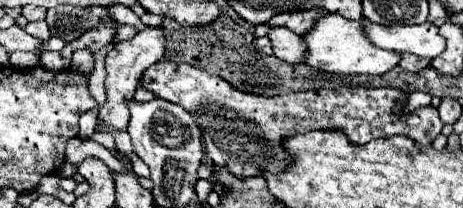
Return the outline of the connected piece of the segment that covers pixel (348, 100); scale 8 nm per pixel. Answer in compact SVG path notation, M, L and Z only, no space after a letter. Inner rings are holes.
M161 60L149 66L147 72L141 76L139 86L153 92L155 98L175 102L183 106L189 114L193 114L203 134L209 158L215 164L229 168L229 172L239 178L261 176L263 172L281 172L289 162L287 154L281 148L281 140L291 134L339 128L355 144L365 144L373 138L403 134L413 138L417 146L423 148L429 146L445 126L439 118L437 108L433 106L419 108L409 114L405 110L407 96L401 90L393 88L347 86L339 90L309 90L267 98L245 94L217 76L209 76L195 66L177 64L173 60ZM399 100L403 100L399 112L407 112L405 120L401 120L399 114L393 114L393 106Z

